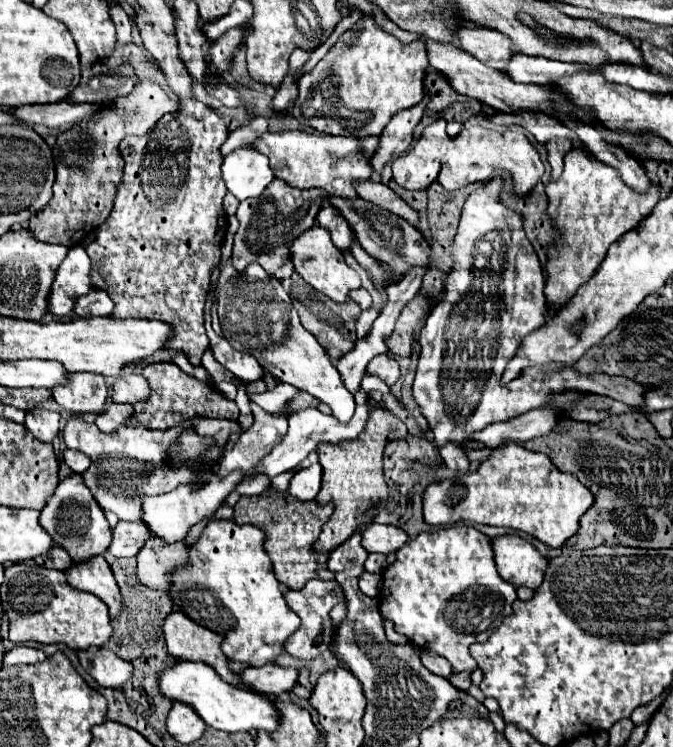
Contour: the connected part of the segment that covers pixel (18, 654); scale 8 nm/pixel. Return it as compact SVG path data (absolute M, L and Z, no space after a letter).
M17 645L11 651L5 653L3 663L5 665L23 665L23 663L37 663L43 661L47 655L41 649L35 647L27 647L27 645Z

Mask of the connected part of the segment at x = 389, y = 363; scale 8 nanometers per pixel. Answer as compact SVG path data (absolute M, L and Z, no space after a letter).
M379 355L369 361L367 373L383 379L387 385L393 385L399 379L399 365L391 355Z

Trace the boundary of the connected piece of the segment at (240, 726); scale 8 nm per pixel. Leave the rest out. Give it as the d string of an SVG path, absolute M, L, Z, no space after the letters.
M179 661L175 667L163 671L159 675L161 693L173 701L181 701L191 705L199 717L213 729L221 731L275 731L281 721L281 713L275 707L275 701L267 695L253 693L243 687L235 687L225 683L209 665L193 663L193 661Z

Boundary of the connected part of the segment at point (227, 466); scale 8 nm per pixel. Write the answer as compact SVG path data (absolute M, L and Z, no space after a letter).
M252 401L250 407L255 423L239 435L233 449L225 451L223 459L219 461L219 477L227 477L227 473L233 473L237 469L243 473L253 471L255 465L267 453L271 453L271 449L279 445L279 441L287 433L287 417L271 415Z

